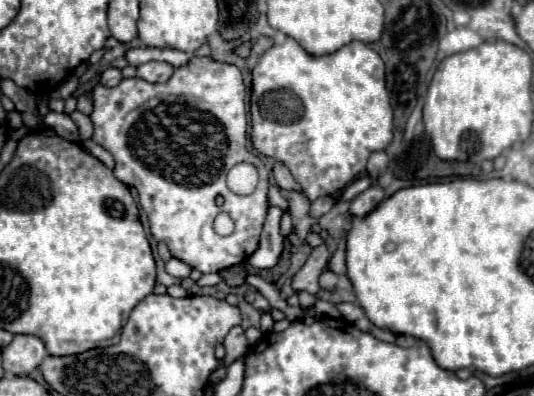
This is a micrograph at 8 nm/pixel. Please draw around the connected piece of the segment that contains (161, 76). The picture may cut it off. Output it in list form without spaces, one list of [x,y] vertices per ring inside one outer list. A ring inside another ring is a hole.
[[[148,61],[148,63],[142,63],[136,67],[138,73],[136,77],[144,79],[144,81],[150,81],[150,83],[164,83],[172,77],[174,73],[174,67],[170,63],[160,63],[160,61]]]

